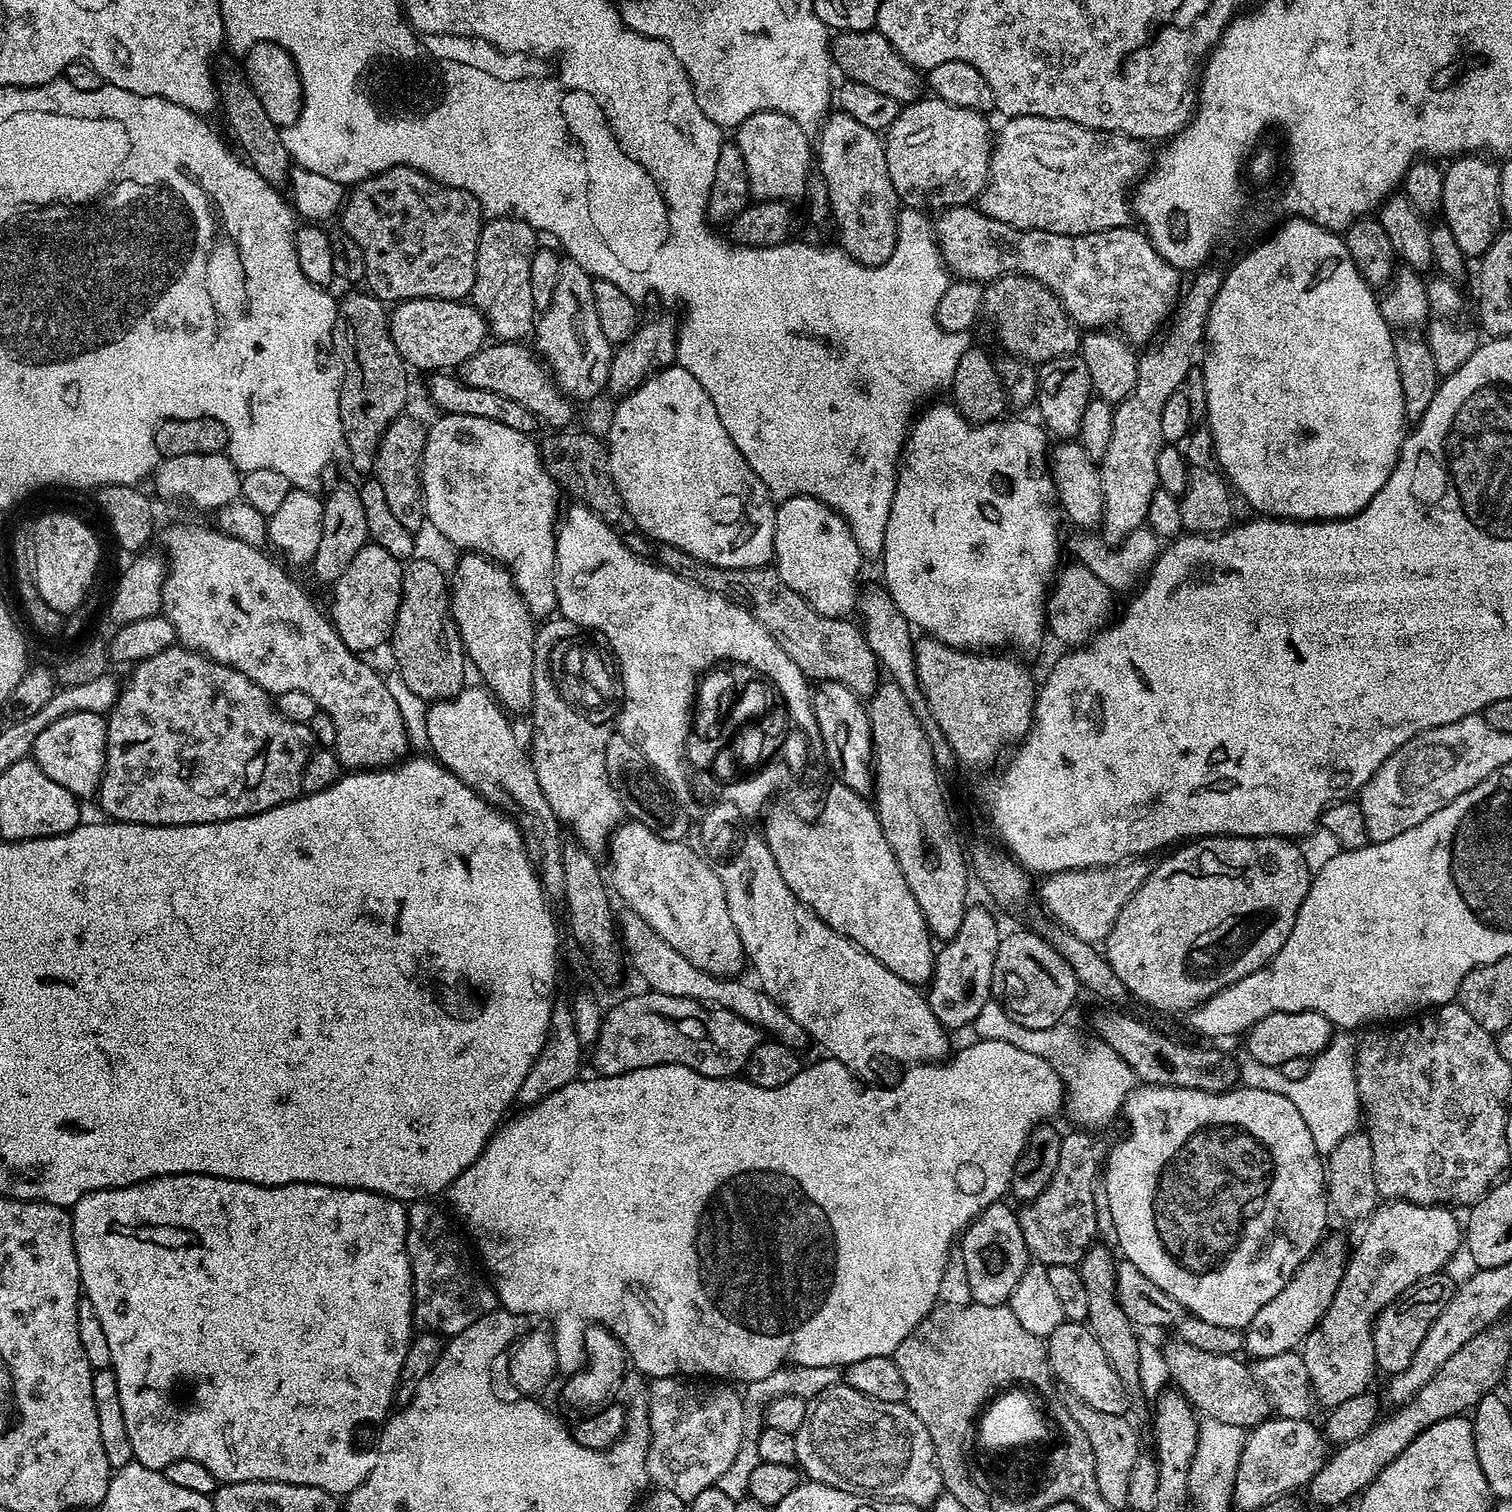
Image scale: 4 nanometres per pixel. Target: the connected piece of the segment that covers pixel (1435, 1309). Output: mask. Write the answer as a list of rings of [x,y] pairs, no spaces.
[[[1448,1274],[1428,1277],[1394,1302],[1387,1304],[1376,1317],[1376,1323],[1372,1326],[1372,1337],[1376,1367],[1381,1373],[1395,1374],[1406,1370],[1406,1366],[1410,1366],[1414,1352],[1418,1350],[1418,1346],[1422,1346],[1422,1338],[1426,1338],[1426,1330],[1430,1330],[1434,1318],[1438,1318],[1438,1314],[1446,1310],[1450,1298],[1457,1290],[1457,1281],[1454,1282],[1444,1275]]]

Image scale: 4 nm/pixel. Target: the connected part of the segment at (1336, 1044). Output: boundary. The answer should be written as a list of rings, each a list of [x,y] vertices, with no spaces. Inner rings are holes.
[[[1336,1034],[1332,1041],[1320,1051],[1324,1055],[1324,1096],[1312,1096],[1312,1130],[1310,1138],[1314,1138],[1314,1146],[1321,1154],[1327,1154],[1342,1142],[1351,1132],[1357,1131],[1362,1120],[1362,1109],[1358,1098],[1358,1086],[1356,1085],[1356,1049],[1357,1041],[1351,1040],[1351,1035]]]

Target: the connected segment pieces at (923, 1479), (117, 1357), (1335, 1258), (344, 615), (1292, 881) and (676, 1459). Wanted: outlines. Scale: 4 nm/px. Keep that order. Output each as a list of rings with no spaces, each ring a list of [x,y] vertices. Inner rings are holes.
[[[840,1382],[831,1388],[825,1388],[813,1395],[808,1400],[808,1409],[806,1410],[806,1418],[802,1418],[802,1426],[794,1433],[796,1437],[796,1464],[802,1469],[803,1475],[809,1481],[817,1484],[825,1484],[834,1490],[842,1490],[849,1492],[855,1496],[866,1496],[878,1500],[898,1500],[905,1504],[918,1504],[921,1506],[931,1506],[944,1492],[944,1483],[942,1482],[942,1474],[940,1467],[936,1461],[936,1451],[934,1450],[934,1442],[930,1438],[930,1434],[926,1430],[926,1426],[922,1426],[922,1422],[908,1408],[907,1403],[901,1402],[878,1402],[874,1398],[870,1398],[866,1394],[862,1394],[858,1390],[849,1388],[847,1384]]]
[[[185,1174],[182,1176],[156,1176],[153,1180],[144,1180],[141,1184],[131,1184],[125,1188],[107,1188],[97,1192],[88,1192],[79,1202],[72,1205],[70,1211],[72,1213],[74,1250],[80,1271],[80,1286],[83,1295],[94,1306],[94,1314],[98,1314],[98,1319],[102,1322],[102,1330],[106,1334],[106,1342],[110,1346],[111,1370],[118,1382],[118,1398],[122,1402],[122,1418],[126,1418],[126,1434],[130,1434],[130,1446],[135,1463],[147,1468],[163,1470],[166,1466],[170,1466],[170,1462],[193,1460],[194,1462],[202,1462],[202,1466],[206,1466],[206,1470],[210,1470],[210,1474],[214,1474],[214,1478],[220,1484],[273,1480],[283,1484],[314,1486],[323,1492],[333,1494],[352,1492],[372,1473],[376,1465],[376,1458],[375,1455],[370,1454],[370,1444],[368,1448],[364,1439],[368,1436],[368,1428],[374,1427],[373,1429],[375,1429],[389,1415],[390,1409],[393,1407],[394,1397],[400,1382],[402,1362],[406,1362],[406,1350],[412,1345],[414,1335],[412,1267],[406,1250],[408,1210],[401,1201],[392,1200],[377,1192],[367,1192],[361,1188],[335,1188],[329,1184],[283,1184],[277,1188],[263,1188],[261,1184],[227,1180],[221,1176]]]
[[[1340,1240],[1333,1244],[1321,1243],[1316,1251],[1301,1264],[1290,1282],[1270,1302],[1266,1302],[1254,1314],[1248,1327],[1243,1329],[1244,1352],[1249,1357],[1261,1360],[1274,1358],[1274,1354],[1286,1354],[1299,1349],[1304,1339],[1316,1329],[1316,1324],[1326,1314],[1330,1302],[1344,1277],[1346,1248]]]
[[[369,542],[354,554],[354,562],[350,562],[350,566],[346,566],[344,573],[331,585],[330,591],[336,601],[332,604],[330,619],[351,652],[368,654],[364,652],[391,637],[400,605],[403,573],[404,564],[396,560],[394,554],[386,554],[382,546]]]
[[[1205,836],[1193,839],[1183,846],[1177,847],[1173,856],[1168,856],[1160,865],[1153,867],[1142,886],[1126,902],[1118,914],[1108,939],[1103,941],[1102,948],[1113,973],[1125,984],[1129,997],[1141,1000],[1148,1008],[1157,1008],[1160,1012],[1181,1012],[1187,1014],[1199,1004],[1204,1004],[1214,994],[1229,988],[1234,982],[1246,978],[1246,974],[1254,974],[1262,966],[1286,946],[1286,938],[1290,938],[1290,930],[1294,930],[1294,918],[1298,918],[1298,910],[1306,898],[1308,888],[1312,885],[1312,876],[1307,868],[1306,858],[1300,853],[1299,843],[1283,836]]]
[[[657,1376],[651,1381],[652,1384],[646,1388],[648,1398],[648,1413],[650,1414],[650,1446],[648,1447],[648,1479],[656,1488],[665,1488],[670,1490],[670,1494],[678,1494],[685,1502],[690,1502],[702,1490],[719,1485],[720,1476],[726,1474],[730,1462],[734,1462],[734,1454],[738,1454],[740,1443],[744,1437],[744,1421],[746,1419],[745,1401],[735,1392],[735,1387],[729,1386],[724,1382],[701,1382],[696,1378],[681,1378],[680,1376]]]

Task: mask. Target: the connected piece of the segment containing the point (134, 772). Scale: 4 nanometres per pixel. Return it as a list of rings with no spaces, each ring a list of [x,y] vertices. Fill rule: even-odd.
[[[173,646],[154,654],[154,658],[141,660],[129,672],[132,673],[125,684],[123,681],[116,704],[106,716],[104,777],[98,789],[100,808],[108,815],[105,817],[122,824],[217,824],[220,820],[233,820],[265,812],[301,795],[300,783],[304,777],[304,767],[314,750],[312,732],[307,724],[299,724],[281,716],[273,697],[264,692],[262,686],[246,678],[246,674],[210,659],[203,652],[194,652],[183,646]]]

